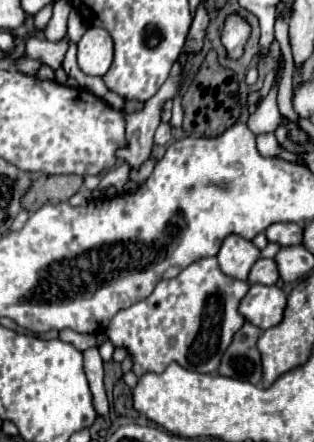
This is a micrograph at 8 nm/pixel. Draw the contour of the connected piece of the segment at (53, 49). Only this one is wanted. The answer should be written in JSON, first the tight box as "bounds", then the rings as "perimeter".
{"bounds":[26,35,70,71],"perimeter":[[[34,35],[26,43],[26,53],[28,53],[28,57],[42,61],[56,71],[56,69],[62,67],[64,55],[68,51],[68,43],[70,43],[68,35],[62,37],[60,41],[48,41],[42,35]]]}

